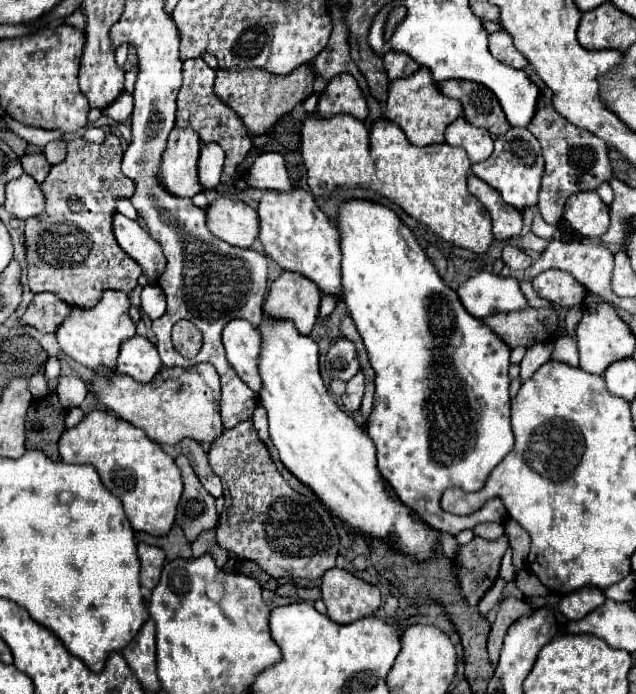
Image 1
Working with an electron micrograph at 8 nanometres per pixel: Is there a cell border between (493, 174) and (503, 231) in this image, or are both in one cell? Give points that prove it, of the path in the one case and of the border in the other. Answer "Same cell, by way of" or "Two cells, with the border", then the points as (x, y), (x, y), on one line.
Two cells, with the border (474, 175), (488, 183), (496, 192), (499, 192), (507, 205), (512, 205), (515, 209), (520, 210)

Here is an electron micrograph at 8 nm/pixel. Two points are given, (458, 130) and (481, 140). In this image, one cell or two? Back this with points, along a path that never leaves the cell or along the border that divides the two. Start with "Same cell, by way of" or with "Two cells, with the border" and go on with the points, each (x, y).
Same cell, by way of (470, 132)

